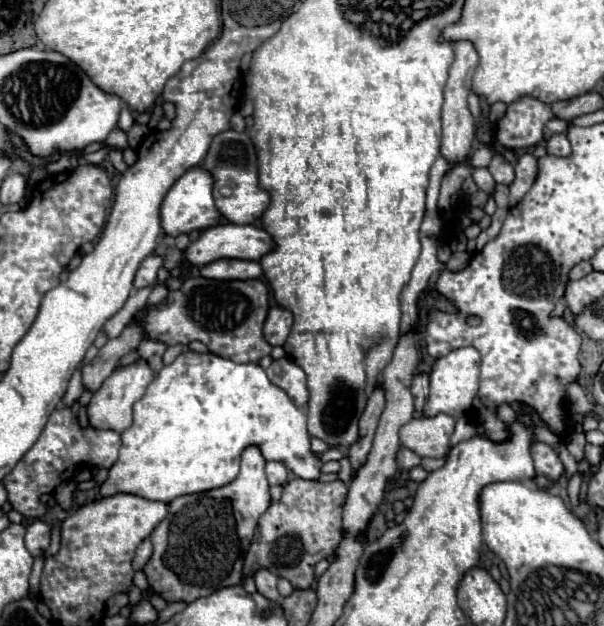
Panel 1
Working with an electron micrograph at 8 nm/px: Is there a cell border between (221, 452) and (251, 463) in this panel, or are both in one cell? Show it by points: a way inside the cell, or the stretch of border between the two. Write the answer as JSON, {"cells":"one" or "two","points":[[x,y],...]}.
{"cells":"two","points":[[187,495],[208,492],[208,490],[215,490],[233,482],[239,474],[242,452],[250,446],[259,447],[262,451],[262,456],[267,461]]}

